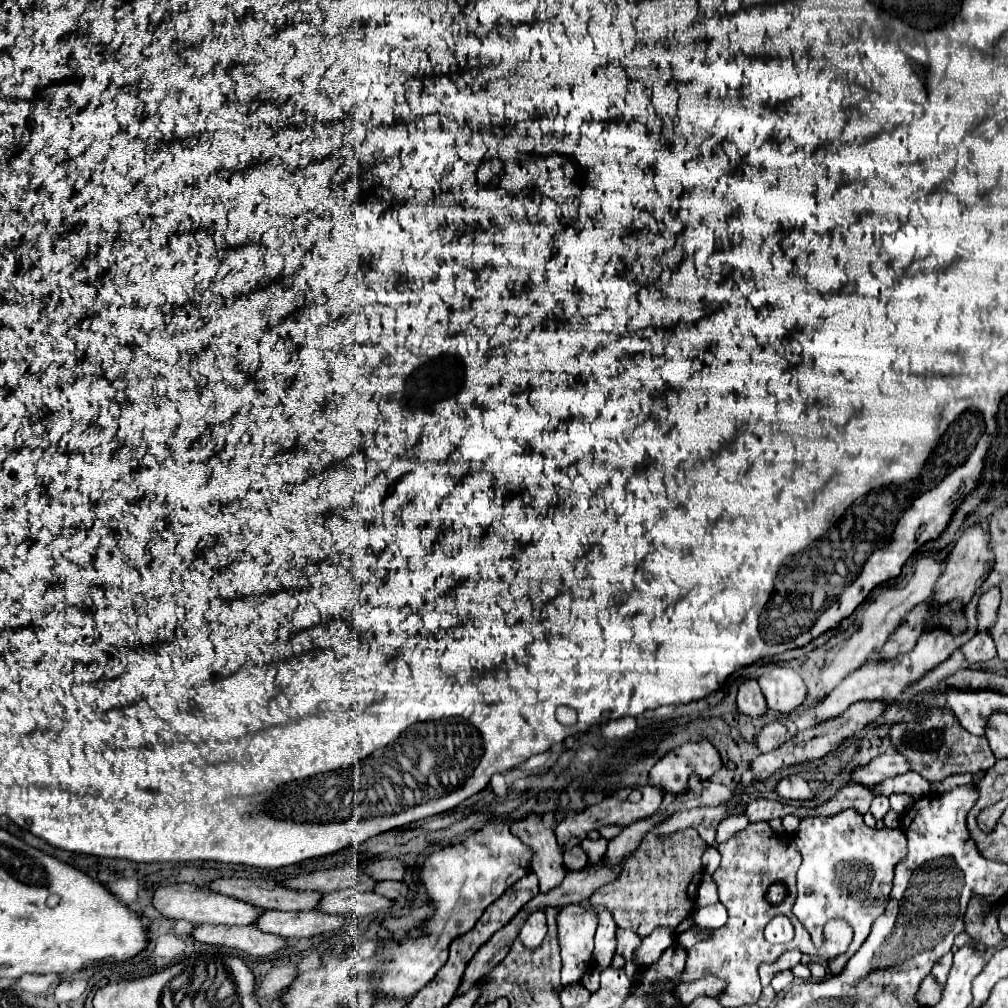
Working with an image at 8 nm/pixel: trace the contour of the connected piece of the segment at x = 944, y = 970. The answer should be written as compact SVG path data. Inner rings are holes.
M948 952L940 962L936 962L936 966L932 968L932 974L934 974L934 978L936 978L938 982L944 984L950 968L952 968L952 952Z

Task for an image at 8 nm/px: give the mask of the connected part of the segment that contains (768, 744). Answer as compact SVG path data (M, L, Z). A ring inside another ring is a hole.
M772 722L768 726L762 728L762 732L756 736L756 742L758 742L758 748L762 752L772 752L776 748L780 748L784 742L786 742L786 726L780 724L780 722Z

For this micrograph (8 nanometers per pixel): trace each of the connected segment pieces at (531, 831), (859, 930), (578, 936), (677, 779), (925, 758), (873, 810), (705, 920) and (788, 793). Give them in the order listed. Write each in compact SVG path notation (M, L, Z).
M538 816L512 822L510 830L532 848L532 872L540 878L540 892L544 894L560 886L566 870L562 866L562 848L558 846L554 832L544 828Z
M844 810L832 818L804 818L794 842L804 858L798 870L798 896L792 908L794 916L808 930L816 946L824 942L824 934L818 930L824 930L826 922L834 918L846 920L854 930L850 948L828 962L830 972L838 974L850 956L864 944L874 920L884 914L892 890L894 868L908 852L906 836L900 828L870 828L856 810Z
M576 904L558 914L558 938L562 948L562 984L578 984L592 968L596 914Z
M690 742L670 750L648 774L648 784L660 786L664 794L684 794L688 792L688 778L698 776L698 780L706 782L722 768L722 760L718 750L708 742Z
M934 708L922 714L920 722L916 718L914 722L894 724L888 734L894 748L908 758L908 762L912 764L912 770L930 782L942 782L950 774L968 774L968 772L978 774L992 768L992 764L996 764L996 758L988 746L988 740L966 732L950 710Z
M876 796L876 800L870 806L870 814L878 822L878 820L882 820L886 816L886 812L888 812L888 796Z
M712 904L712 906L706 906L706 908L698 908L692 914L692 920L694 920L692 928L696 928L698 932L704 932L704 930L712 932L726 922L726 908L722 904Z
M798 774L796 776L790 776L790 778L784 778L778 784L776 792L782 798L786 798L786 800L812 800L814 798L808 782L802 776L798 776Z

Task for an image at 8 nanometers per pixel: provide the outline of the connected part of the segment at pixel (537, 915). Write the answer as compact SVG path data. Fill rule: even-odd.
M536 910L528 916L526 924L522 926L520 940L524 942L526 948L538 948L546 936L546 932L548 932L546 914L544 914L544 910Z

